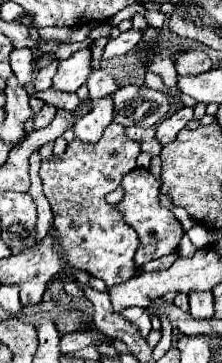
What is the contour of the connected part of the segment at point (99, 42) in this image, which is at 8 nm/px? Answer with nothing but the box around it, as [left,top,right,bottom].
[91,36,110,70]

